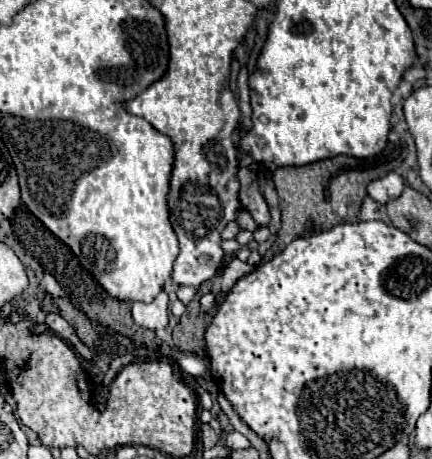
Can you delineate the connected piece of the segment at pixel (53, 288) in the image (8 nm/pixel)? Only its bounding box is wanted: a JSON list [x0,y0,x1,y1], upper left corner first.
[41,273,63,297]

